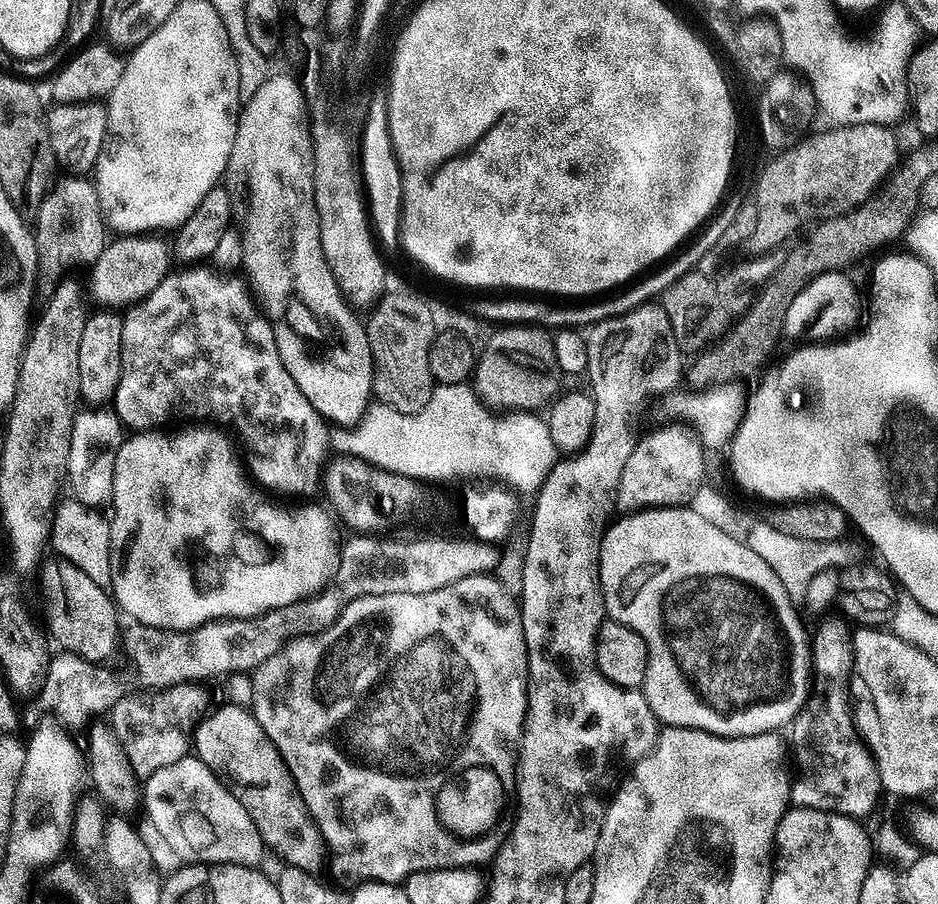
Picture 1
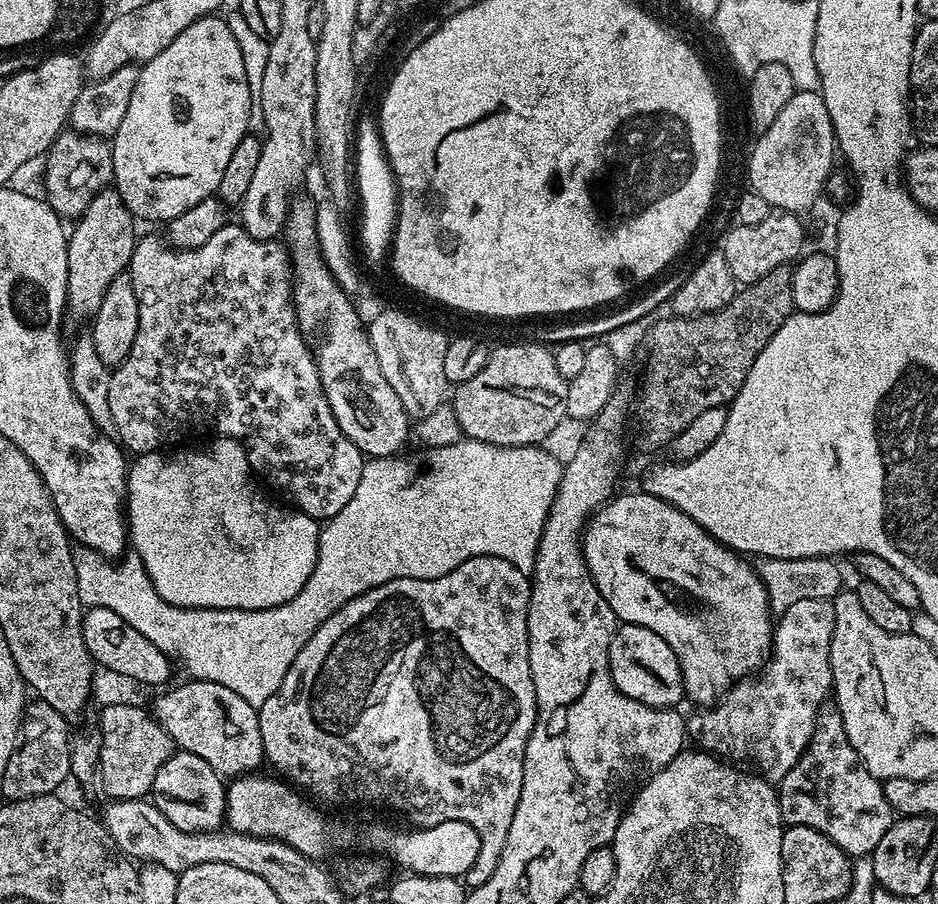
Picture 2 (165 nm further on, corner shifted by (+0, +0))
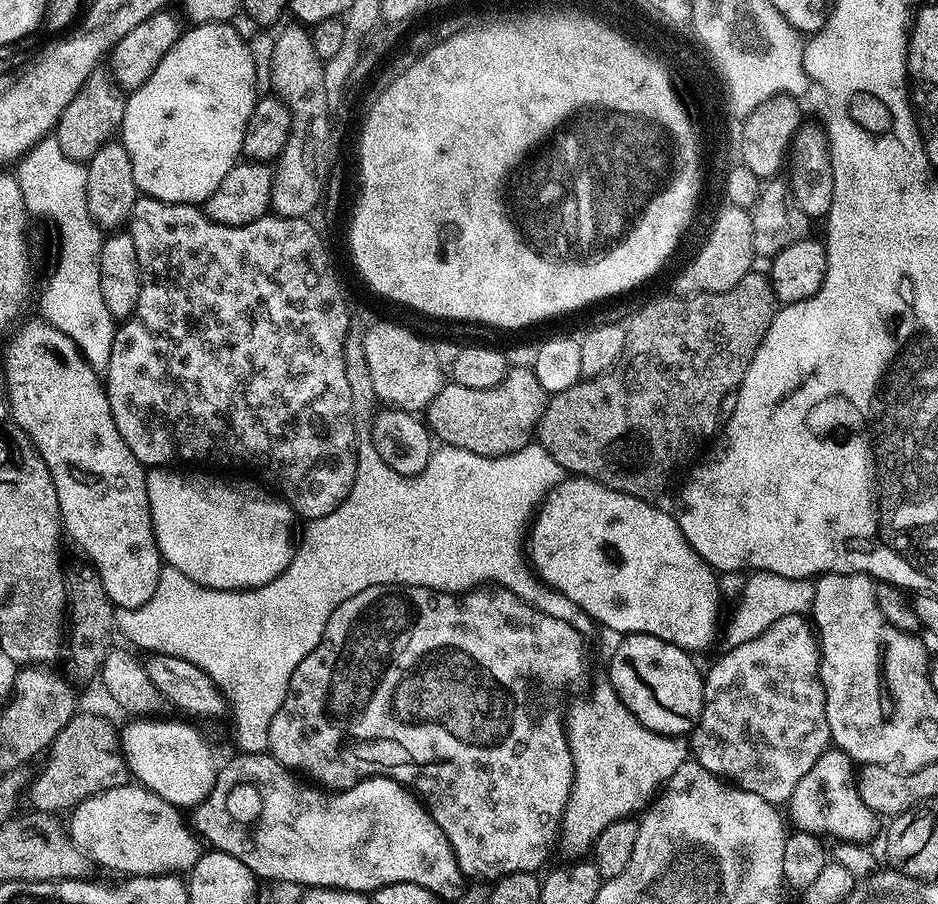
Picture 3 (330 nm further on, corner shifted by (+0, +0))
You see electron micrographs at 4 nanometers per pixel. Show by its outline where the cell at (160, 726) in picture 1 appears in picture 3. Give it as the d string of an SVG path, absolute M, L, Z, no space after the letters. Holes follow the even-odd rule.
M81 711L54 738L48 761L30 784L31 807L53 814L71 810L86 798L129 783L128 762L120 744L120 732L104 716Z

